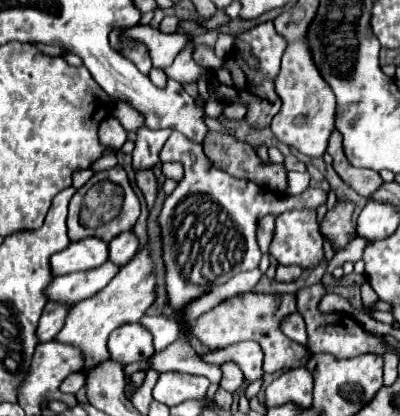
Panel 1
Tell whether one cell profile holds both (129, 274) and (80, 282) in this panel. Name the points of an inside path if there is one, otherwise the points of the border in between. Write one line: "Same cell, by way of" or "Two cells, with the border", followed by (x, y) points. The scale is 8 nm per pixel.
Two cells, with the border (71, 306), (84, 299), (93, 297), (98, 291), (104, 289), (121, 268)

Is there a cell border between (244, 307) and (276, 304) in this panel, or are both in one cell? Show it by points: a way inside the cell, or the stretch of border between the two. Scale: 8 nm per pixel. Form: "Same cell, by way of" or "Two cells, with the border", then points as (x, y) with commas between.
Same cell, by way of (259, 305)

